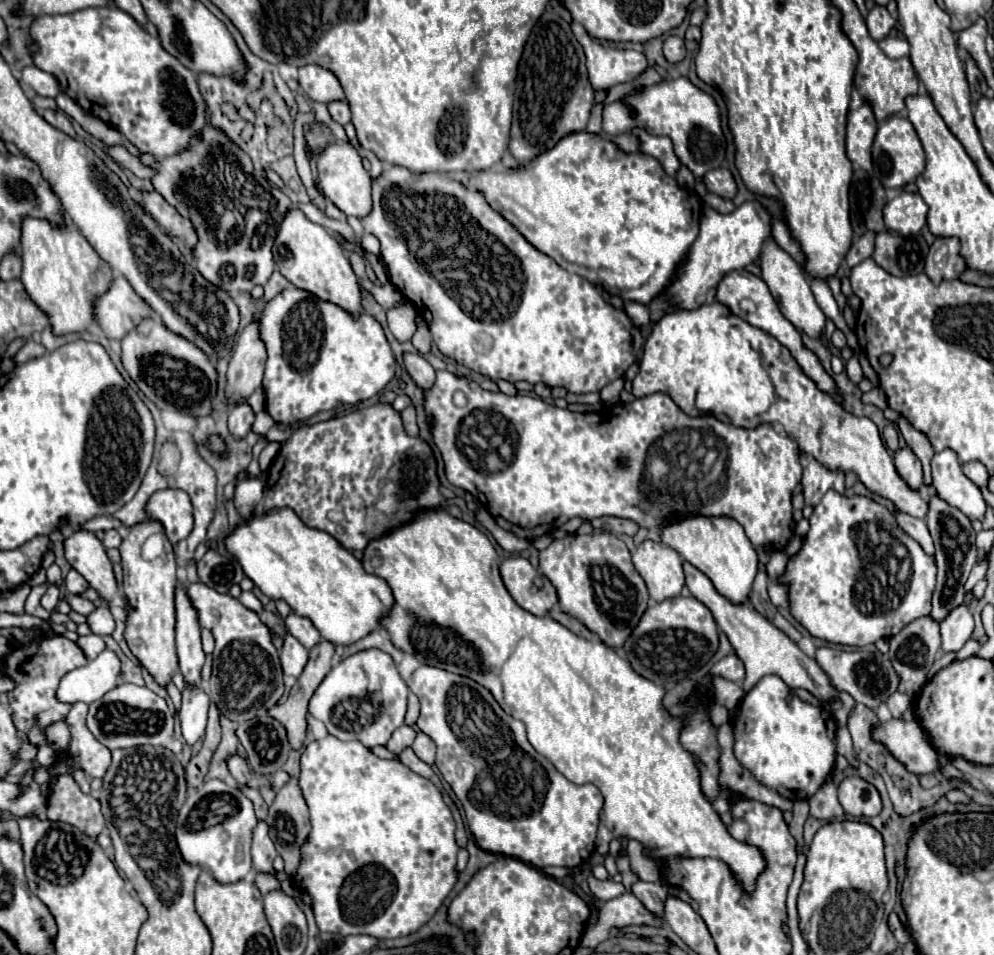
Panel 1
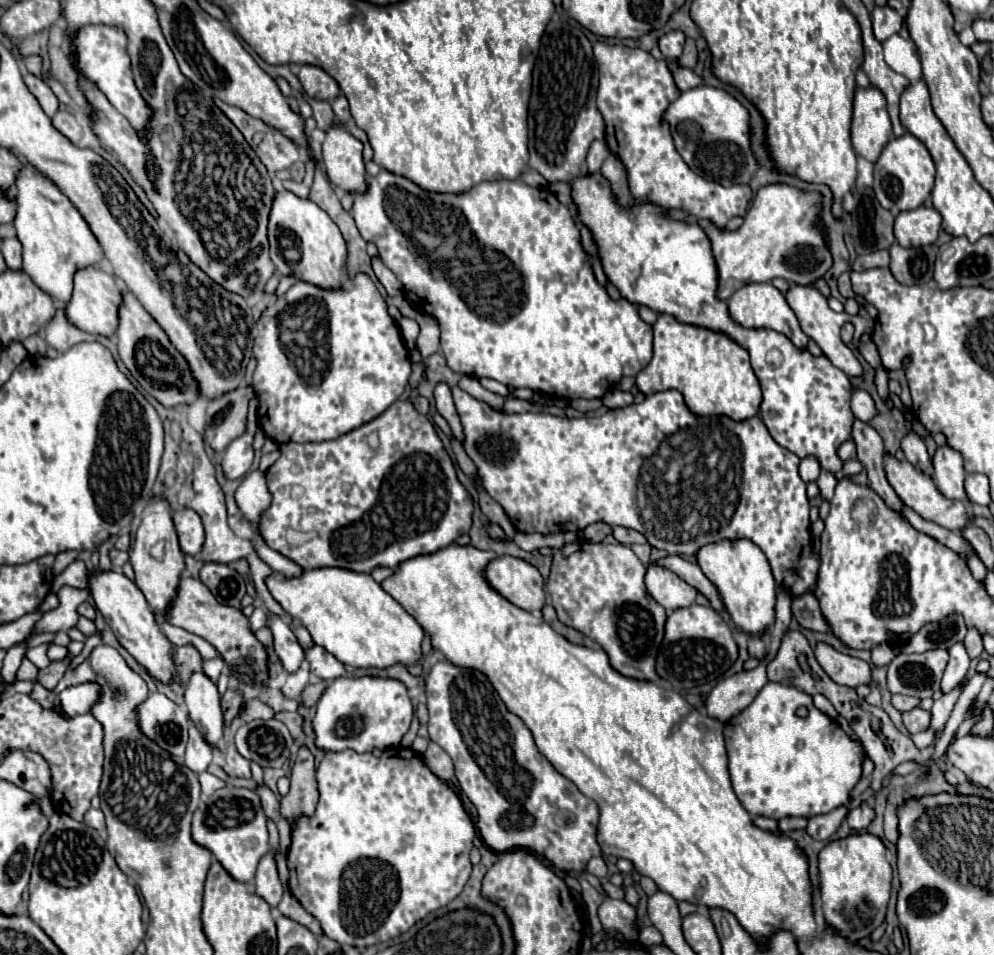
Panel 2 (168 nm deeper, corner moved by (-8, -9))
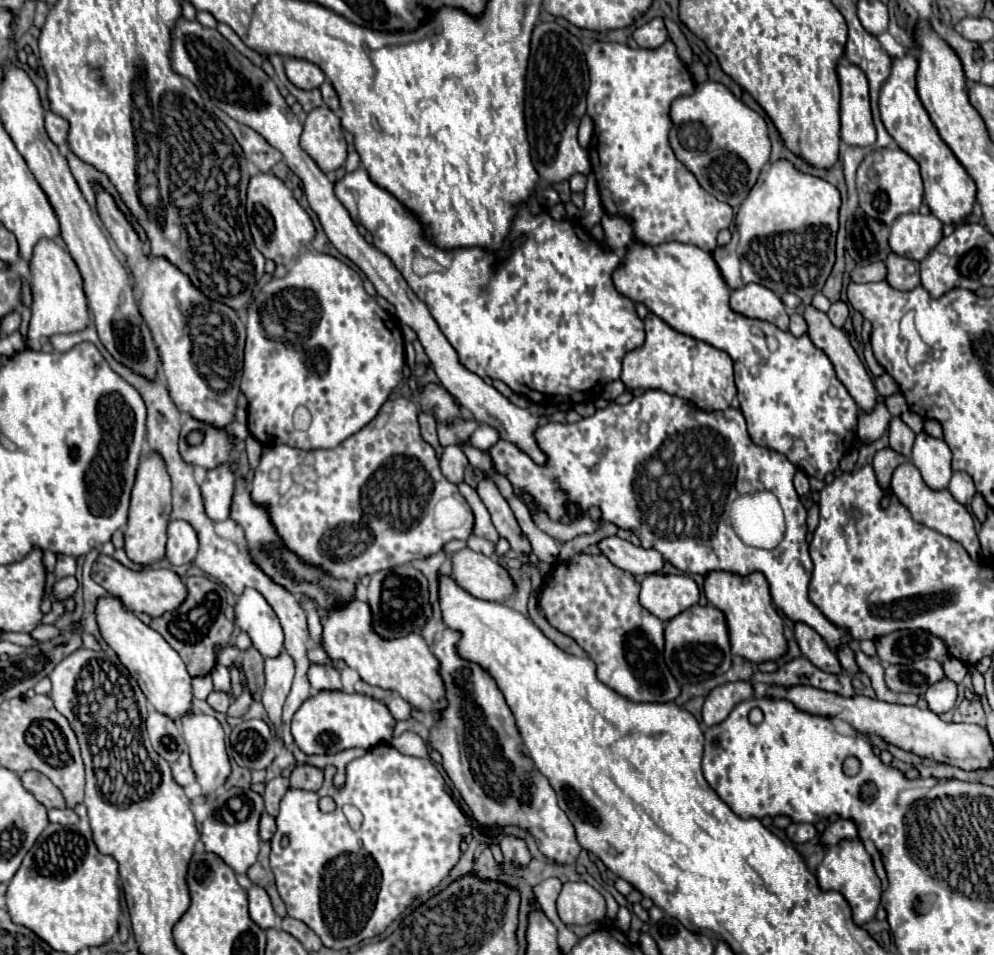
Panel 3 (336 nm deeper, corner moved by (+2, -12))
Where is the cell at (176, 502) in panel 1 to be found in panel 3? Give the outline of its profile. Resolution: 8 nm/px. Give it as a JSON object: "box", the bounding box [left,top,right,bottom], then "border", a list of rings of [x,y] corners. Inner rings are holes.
{"box":[165,520,197,564],"border":[[[171,520],[167,528],[167,550],[165,556],[171,564],[189,564],[197,554],[197,534],[185,520]]]}

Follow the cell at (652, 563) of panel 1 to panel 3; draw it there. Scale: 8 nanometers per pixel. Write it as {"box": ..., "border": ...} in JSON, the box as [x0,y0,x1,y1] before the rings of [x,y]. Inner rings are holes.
{"box":[641,574,699,622],"border":[[[647,574],[641,582],[641,606],[663,622],[697,604],[699,588],[689,576]]]}

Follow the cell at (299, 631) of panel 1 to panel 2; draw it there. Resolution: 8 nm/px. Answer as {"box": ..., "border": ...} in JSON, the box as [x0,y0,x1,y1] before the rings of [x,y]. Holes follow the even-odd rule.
{"box":[307,645,345,681],"border":[[[315,645],[307,649],[307,659],[311,663],[311,673],[323,681],[333,681],[335,677],[345,675],[345,665],[335,659],[335,655],[327,653],[323,647]]]}

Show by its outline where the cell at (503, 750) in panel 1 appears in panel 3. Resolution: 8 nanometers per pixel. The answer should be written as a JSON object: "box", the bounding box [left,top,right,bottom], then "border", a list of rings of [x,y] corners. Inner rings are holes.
{"box":[429,628,581,864],"border":[[[447,628],[433,648],[445,684],[447,706],[429,730],[429,746],[443,756],[447,776],[483,830],[495,826],[523,828],[535,838],[539,852],[545,858],[559,864],[575,864],[581,846],[571,820],[559,808],[557,794],[549,780],[541,776],[529,754],[523,750],[515,718],[493,678],[477,664],[459,658],[455,652],[457,640],[459,632]],[[521,780],[529,780],[529,784],[533,784],[533,800],[529,800],[529,804],[521,804],[521,800],[517,800],[517,796],[521,796]]]}

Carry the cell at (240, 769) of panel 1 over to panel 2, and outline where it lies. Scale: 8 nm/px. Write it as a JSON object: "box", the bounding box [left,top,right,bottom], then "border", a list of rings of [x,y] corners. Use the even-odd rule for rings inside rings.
{"box":[257,785,281,821],"border":[[[261,785],[259,789],[257,789],[257,793],[259,793],[259,797],[261,797],[261,805],[263,805],[263,811],[265,811],[265,815],[267,815],[267,819],[271,819],[271,821],[279,821],[281,819],[281,813],[279,813],[279,799],[271,793],[271,789],[269,787],[265,787],[265,785]]]}

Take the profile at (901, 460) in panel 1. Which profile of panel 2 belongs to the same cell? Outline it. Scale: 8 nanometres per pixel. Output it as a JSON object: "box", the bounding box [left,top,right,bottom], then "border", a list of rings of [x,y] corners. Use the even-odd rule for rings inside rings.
{"box":[901,431,931,471],"border":[[[909,431],[903,439],[901,439],[901,449],[905,453],[905,459],[909,463],[913,463],[919,471],[927,471],[929,465],[931,465],[931,459],[929,459],[929,453],[927,453],[927,447],[923,443],[923,439],[915,433],[915,431]]]}

